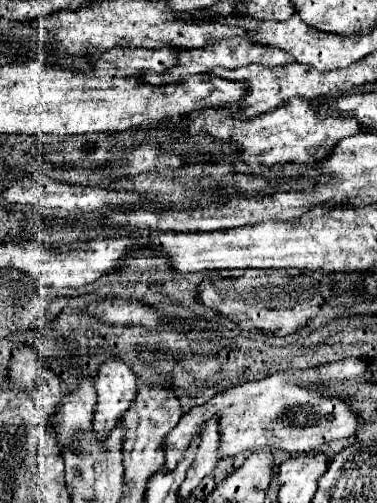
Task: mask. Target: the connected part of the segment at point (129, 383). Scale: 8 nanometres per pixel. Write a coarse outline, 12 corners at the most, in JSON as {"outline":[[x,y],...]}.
{"outline":[[111,355],[99,365],[93,429],[109,435],[135,399],[137,377]]}

